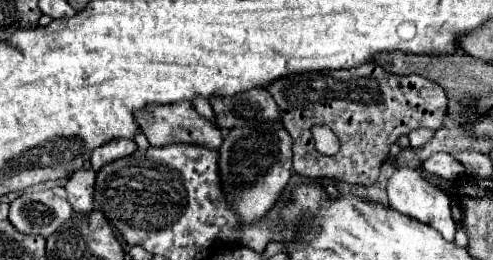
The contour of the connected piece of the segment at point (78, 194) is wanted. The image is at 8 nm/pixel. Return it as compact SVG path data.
M81 169L81 171L75 171L75 175L69 177L65 189L67 189L67 199L73 207L73 211L77 215L87 215L87 211L91 213L93 211L93 205L95 205L95 171L87 171L87 169Z

